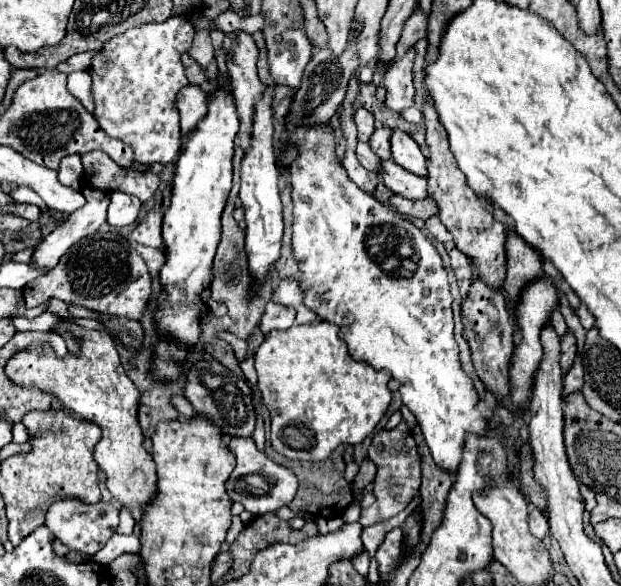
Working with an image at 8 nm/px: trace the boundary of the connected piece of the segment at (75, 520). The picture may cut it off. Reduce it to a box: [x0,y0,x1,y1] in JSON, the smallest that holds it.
[45,499,119,555]

